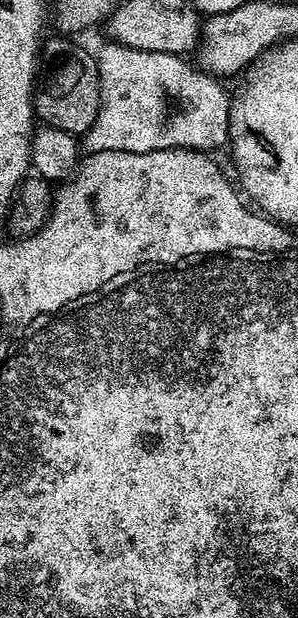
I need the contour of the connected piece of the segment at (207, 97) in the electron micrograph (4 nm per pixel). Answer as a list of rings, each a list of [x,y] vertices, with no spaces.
[[[107,43],[95,54],[100,76],[100,106],[98,119],[82,135],[85,154],[102,151],[149,153],[163,149],[198,149],[213,151],[229,144],[228,107],[230,93],[210,73],[203,73],[191,60],[175,53],[155,53]]]

